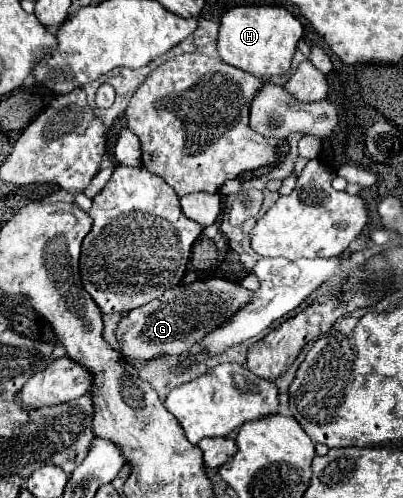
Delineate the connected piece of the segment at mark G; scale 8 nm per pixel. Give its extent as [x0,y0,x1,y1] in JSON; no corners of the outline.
[115,277,253,365]

